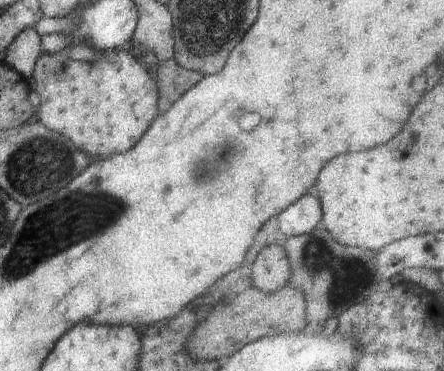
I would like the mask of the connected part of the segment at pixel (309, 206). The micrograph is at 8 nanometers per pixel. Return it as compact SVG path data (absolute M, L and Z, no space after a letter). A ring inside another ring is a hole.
M304 195L283 209L277 219L278 227L286 238L310 233L323 221L321 203L312 195Z

